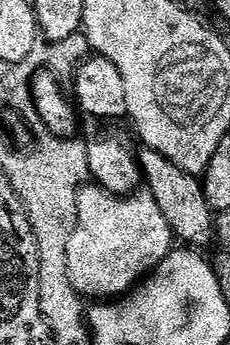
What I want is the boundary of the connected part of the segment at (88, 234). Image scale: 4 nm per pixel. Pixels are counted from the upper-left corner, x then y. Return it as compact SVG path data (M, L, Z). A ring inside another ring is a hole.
M100 185L82 187L77 203L75 232L68 242L68 272L72 286L78 295L91 300L109 300L126 295L137 283L169 256L175 246L175 237L167 218L157 206L155 198L147 190L139 190L132 196L113 196Z

